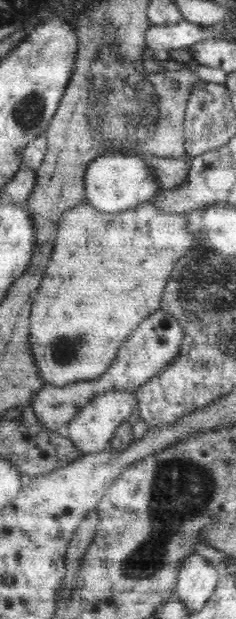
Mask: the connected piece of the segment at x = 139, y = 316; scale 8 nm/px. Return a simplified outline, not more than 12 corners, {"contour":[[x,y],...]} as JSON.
{"contour":[[153,200],[60,217],[29,317],[44,384],[105,373],[202,241]]}

